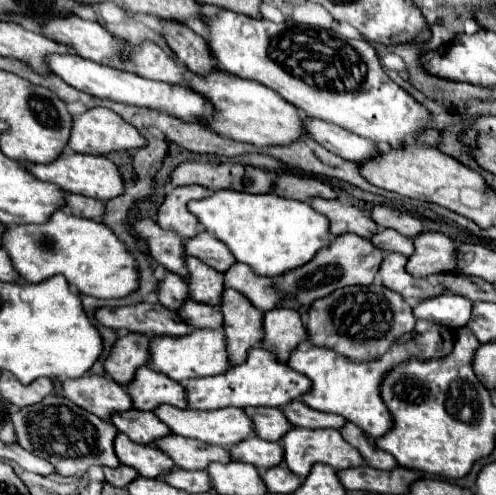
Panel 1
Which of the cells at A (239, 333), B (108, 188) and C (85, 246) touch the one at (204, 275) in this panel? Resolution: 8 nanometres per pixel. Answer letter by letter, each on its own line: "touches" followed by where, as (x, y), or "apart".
A: touches (220, 297)
B: apart
C: apart

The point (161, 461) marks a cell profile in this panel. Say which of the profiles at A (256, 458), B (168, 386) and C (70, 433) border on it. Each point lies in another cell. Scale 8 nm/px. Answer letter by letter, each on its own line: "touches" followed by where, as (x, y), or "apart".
A: apart
B: apart
C: touches (114, 449)

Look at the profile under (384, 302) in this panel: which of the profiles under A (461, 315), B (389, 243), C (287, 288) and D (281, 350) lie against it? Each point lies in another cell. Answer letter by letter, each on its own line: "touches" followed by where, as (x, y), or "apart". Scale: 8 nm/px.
A: touches (412, 312)
B: apart
C: touches (341, 287)
D: touches (305, 327)

